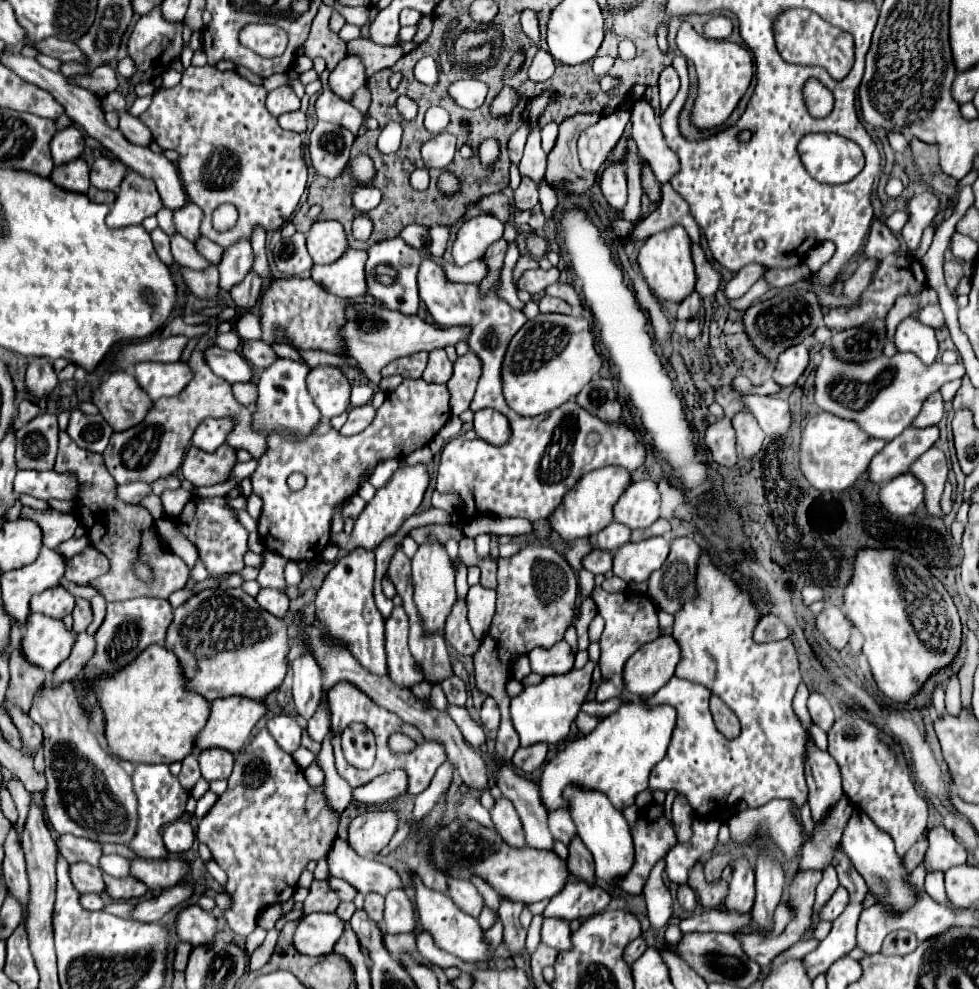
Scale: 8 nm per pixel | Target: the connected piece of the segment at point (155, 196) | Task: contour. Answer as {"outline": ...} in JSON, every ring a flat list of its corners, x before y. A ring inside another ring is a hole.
{"outline":[[130,170,120,184,120,192,110,214,106,216,106,224,108,228,126,228,142,224,144,218,154,216,160,208,162,200,154,182]]}

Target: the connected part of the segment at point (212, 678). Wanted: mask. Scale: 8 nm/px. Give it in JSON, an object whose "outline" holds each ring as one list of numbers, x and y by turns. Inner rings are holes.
{"outline":[[242,588,202,590,194,594,186,604,174,610,174,620,166,636,166,648,172,650,184,666,186,676,190,678,190,690,202,694,208,702,226,696,246,696,262,700,270,692,274,692,286,676,286,656,290,650,288,624,282,618,270,616,270,612,260,608,258,602,252,596,248,596]]}

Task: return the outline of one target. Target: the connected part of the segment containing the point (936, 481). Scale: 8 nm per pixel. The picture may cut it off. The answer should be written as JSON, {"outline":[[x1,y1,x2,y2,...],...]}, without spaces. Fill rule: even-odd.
{"outline":[[932,446,926,454,922,454,910,466,910,472,914,476,918,476,918,480,926,488,924,504,926,504,928,512,932,516,942,516,942,512,940,512,940,496,942,496,942,490,944,490,944,484,946,484,946,476,948,476,948,464,946,464,944,452,938,450,936,446]]}

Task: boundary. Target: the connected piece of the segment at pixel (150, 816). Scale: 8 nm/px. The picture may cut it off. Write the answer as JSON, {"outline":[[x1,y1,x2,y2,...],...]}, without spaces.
{"outline":[[138,764,132,774,132,788,138,800,138,826,128,848,138,858,164,858,168,852,162,842,162,828,184,814,188,792,180,786,178,778,170,774,166,764]]}

